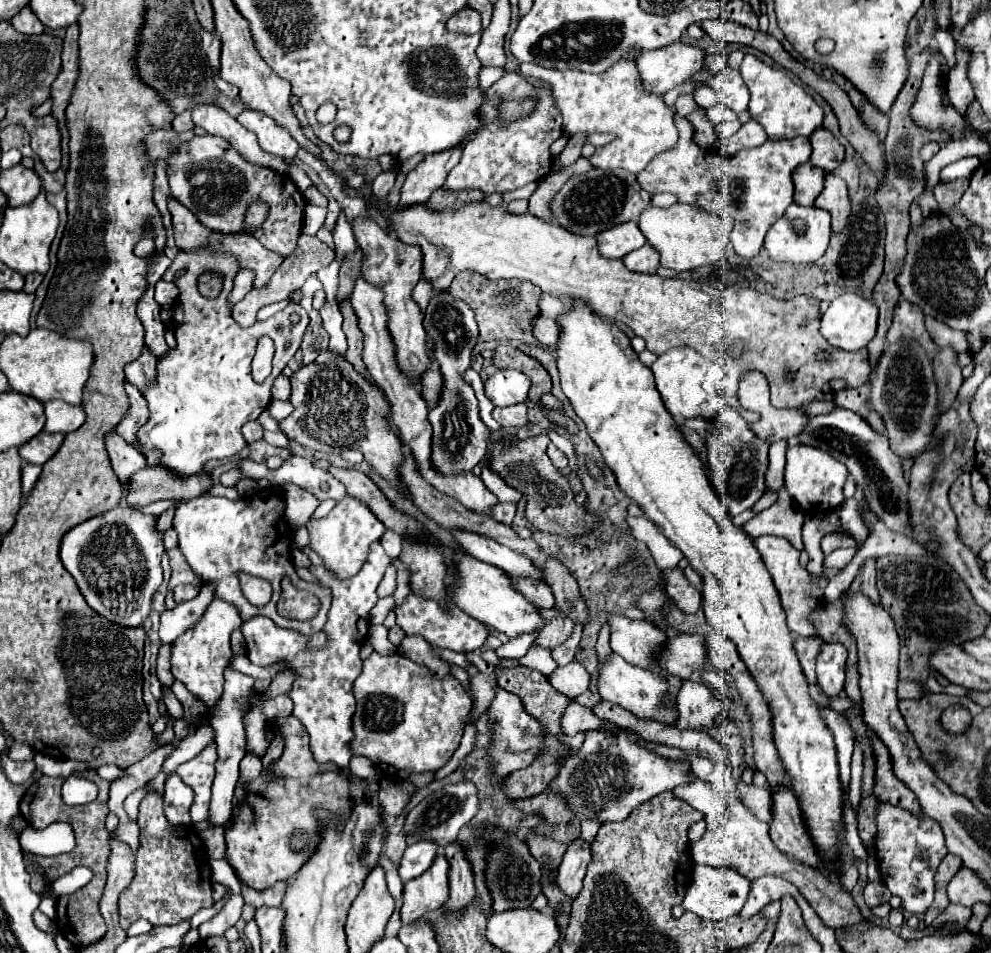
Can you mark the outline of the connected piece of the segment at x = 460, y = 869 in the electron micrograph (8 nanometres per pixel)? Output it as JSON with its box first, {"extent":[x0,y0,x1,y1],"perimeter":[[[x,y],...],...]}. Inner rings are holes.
{"extent":[443,841,475,909],"perimeter":[[[453,841],[443,849],[451,869],[449,869],[449,889],[451,897],[445,903],[445,909],[463,909],[475,897],[475,883],[473,883],[473,865],[467,859],[461,841]]]}

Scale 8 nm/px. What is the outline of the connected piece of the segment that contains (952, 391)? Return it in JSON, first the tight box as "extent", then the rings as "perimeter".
{"extent":[933,347,963,415],"perimeter":[[[943,347],[937,357],[933,359],[935,383],[937,383],[937,401],[939,401],[939,415],[943,415],[955,401],[957,391],[963,383],[961,367],[957,365],[955,351],[951,347]]]}

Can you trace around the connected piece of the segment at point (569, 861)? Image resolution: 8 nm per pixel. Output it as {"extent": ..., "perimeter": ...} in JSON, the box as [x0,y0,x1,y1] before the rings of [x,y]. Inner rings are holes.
{"extent":[557,841,591,899],"perimeter":[[[573,841],[567,847],[567,853],[565,853],[563,863],[559,867],[557,885],[569,899],[575,899],[579,895],[579,891],[583,889],[585,867],[589,861],[591,861],[591,845],[581,843],[581,841]]]}

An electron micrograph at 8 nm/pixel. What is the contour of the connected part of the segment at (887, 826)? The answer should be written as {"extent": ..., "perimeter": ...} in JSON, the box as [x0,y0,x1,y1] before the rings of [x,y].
{"extent":[877,803,947,915],"perimeter":[[[881,803],[877,809],[877,861],[883,883],[893,895],[903,899],[903,909],[913,915],[925,915],[935,895],[935,871],[947,855],[945,835],[937,821],[927,815],[913,815],[895,805]]]}

